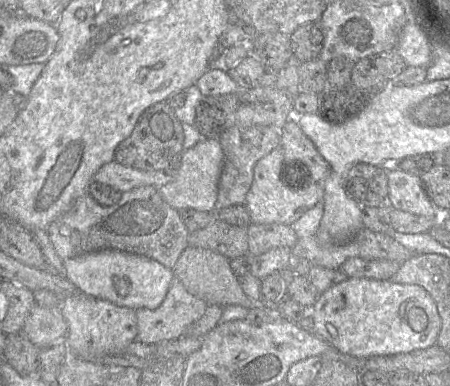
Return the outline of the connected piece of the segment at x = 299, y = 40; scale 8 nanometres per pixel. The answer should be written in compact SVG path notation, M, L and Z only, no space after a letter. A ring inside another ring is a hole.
M319 21L298 27L290 36L297 61L306 62L318 58L324 43L324 32Z

